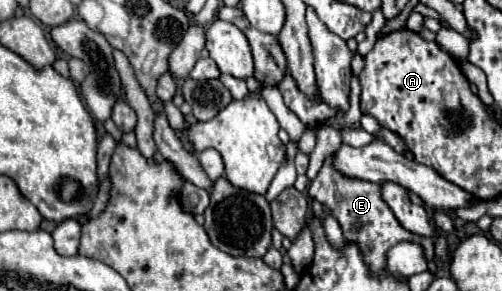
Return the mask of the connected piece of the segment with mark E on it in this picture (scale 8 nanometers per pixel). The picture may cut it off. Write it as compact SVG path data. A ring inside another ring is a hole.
M332 155L326 157L322 169L318 171L318 177L310 183L308 193L318 203L328 205L332 215L338 219L338 223L340 223L340 227L344 231L344 237L350 237L350 241L358 241L358 245L362 245L362 253L366 253L366 261L370 261L370 265L374 265L374 269L378 269L378 273L382 271L382 265L386 261L386 251L390 247L394 247L396 243L400 243L400 241L418 243L424 249L426 261L434 261L434 245L432 245L432 241L402 229L402 225L398 223L394 213L390 211L390 207L382 199L382 189L376 183L344 177L342 173L338 173L332 167L332 163L334 163L334 157Z

